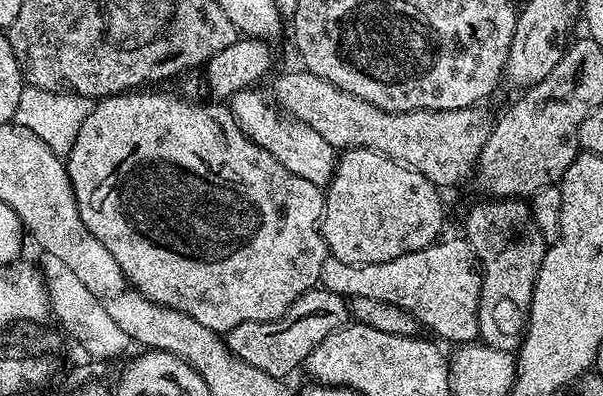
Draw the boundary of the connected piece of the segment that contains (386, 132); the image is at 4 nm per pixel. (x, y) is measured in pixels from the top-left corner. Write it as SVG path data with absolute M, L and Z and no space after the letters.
M299 72L271 78L271 96L279 108L306 123L306 127L314 127L314 131L336 150L378 151L392 161L418 171L437 187L456 185L467 173L469 176L486 139L492 134L494 117L480 109L484 107L391 113L382 107L374 107L374 103L366 103L366 99L358 99L358 95L350 95L350 91L342 91L342 87L334 87L334 83L318 75Z

